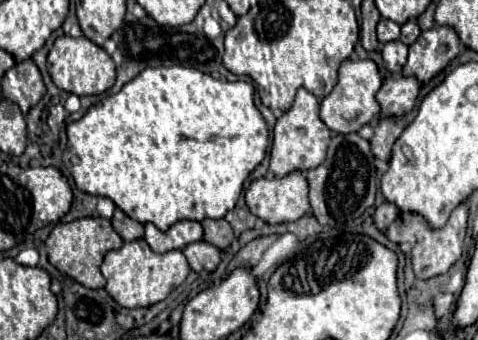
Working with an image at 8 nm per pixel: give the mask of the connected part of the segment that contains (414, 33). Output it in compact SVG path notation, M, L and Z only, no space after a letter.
M408 20L406 24L402 24L402 36L400 36L400 42L404 42L406 46L410 46L418 36L420 36L420 26L416 24L416 20Z

